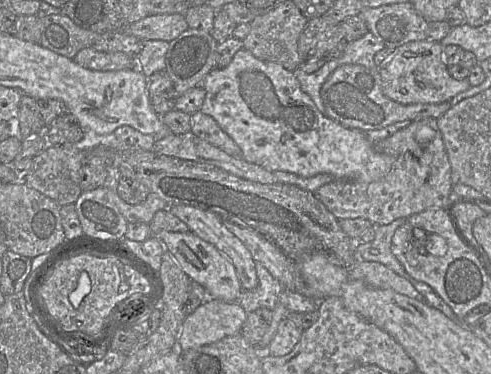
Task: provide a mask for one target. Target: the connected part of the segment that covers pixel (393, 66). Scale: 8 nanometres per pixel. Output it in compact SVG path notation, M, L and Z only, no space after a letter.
M411 41L397 47L392 56L379 66L383 94L401 104L441 103L450 101L457 94L471 87L467 78L457 80L451 77L443 55L443 46L439 42Z

